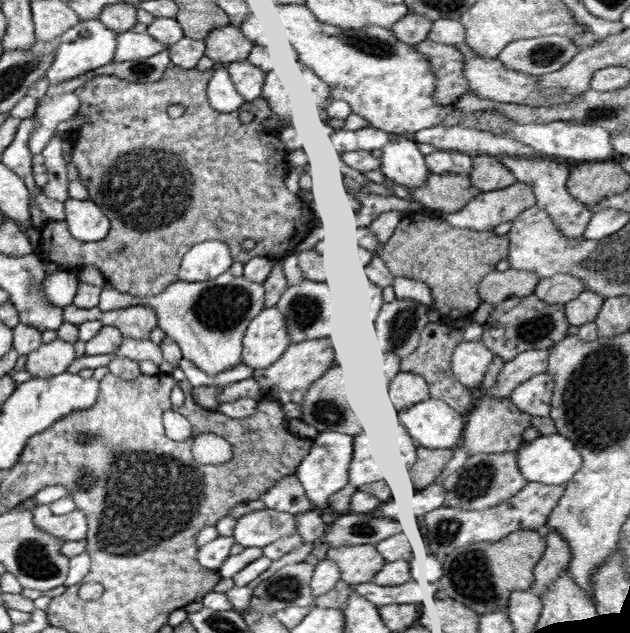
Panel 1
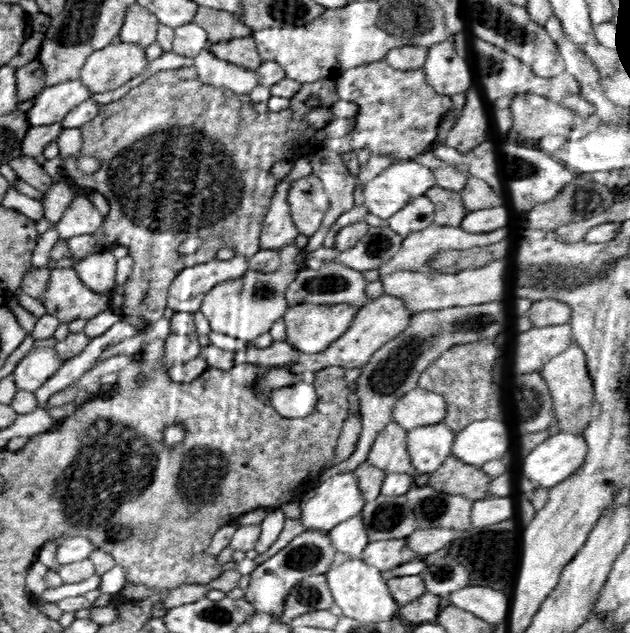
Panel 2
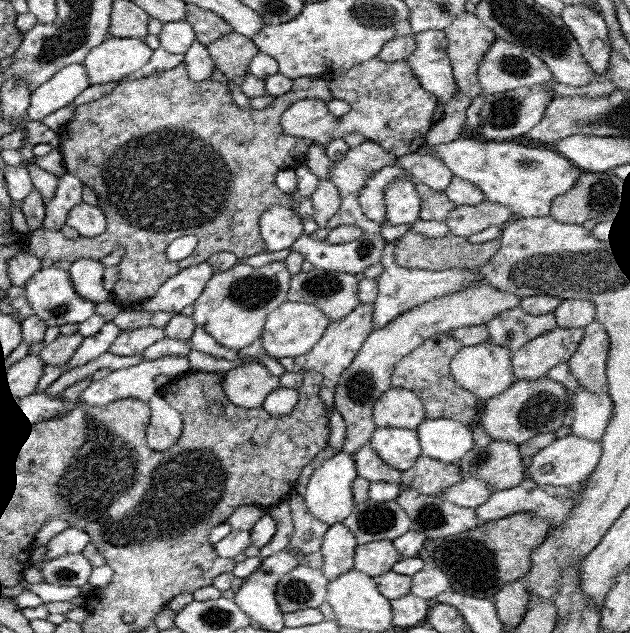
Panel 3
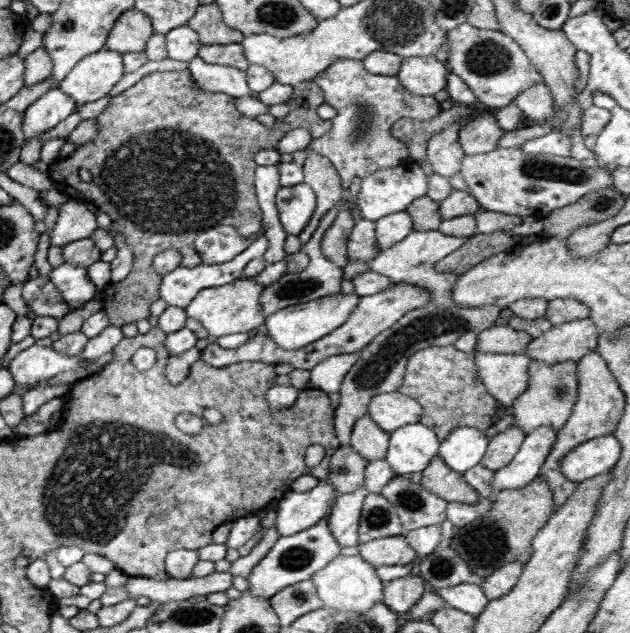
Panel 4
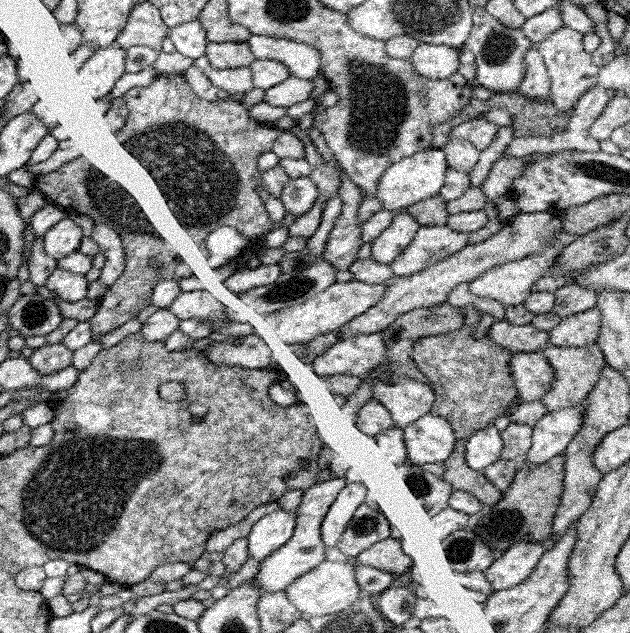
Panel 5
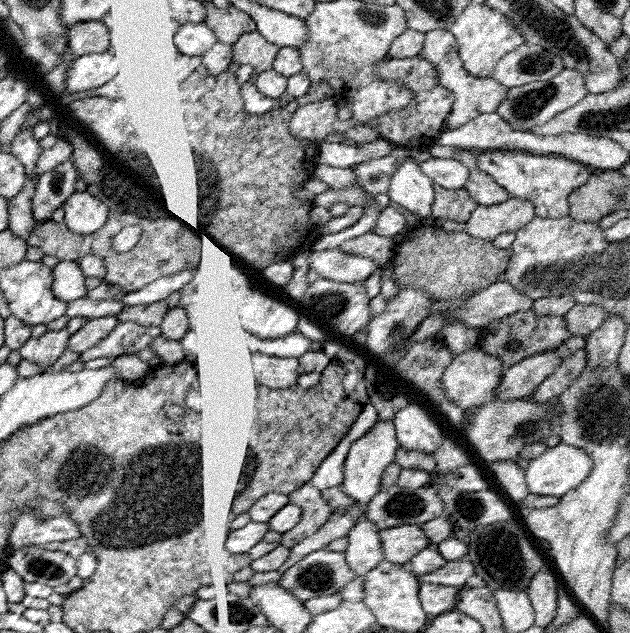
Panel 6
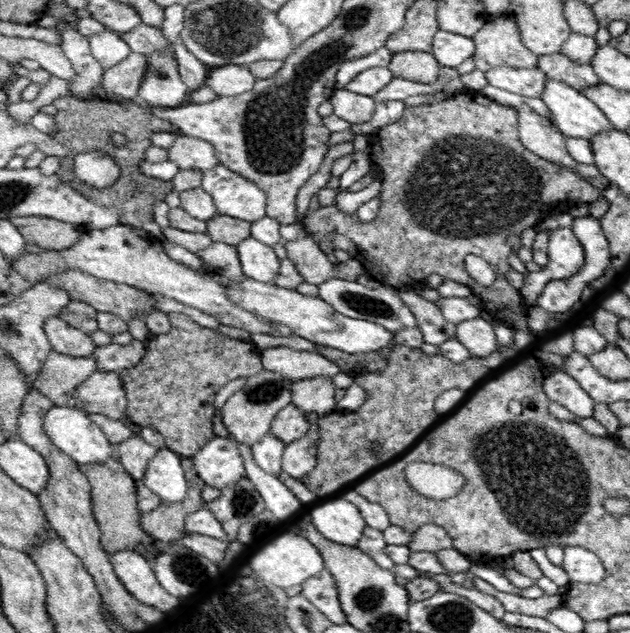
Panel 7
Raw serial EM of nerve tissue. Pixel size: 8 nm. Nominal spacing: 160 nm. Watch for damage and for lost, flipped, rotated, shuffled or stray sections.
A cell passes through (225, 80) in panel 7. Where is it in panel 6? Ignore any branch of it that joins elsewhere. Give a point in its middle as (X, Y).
(474, 96)

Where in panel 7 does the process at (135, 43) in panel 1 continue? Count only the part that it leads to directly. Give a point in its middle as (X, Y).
(576, 116)

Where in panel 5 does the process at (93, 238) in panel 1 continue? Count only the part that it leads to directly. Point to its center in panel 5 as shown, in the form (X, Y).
(65, 239)

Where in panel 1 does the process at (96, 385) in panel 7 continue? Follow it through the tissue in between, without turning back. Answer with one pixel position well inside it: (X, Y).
(471, 360)

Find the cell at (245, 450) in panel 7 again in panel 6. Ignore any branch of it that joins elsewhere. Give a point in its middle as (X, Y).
(365, 553)

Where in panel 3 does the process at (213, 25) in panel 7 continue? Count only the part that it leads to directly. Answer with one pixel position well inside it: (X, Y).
(330, 37)

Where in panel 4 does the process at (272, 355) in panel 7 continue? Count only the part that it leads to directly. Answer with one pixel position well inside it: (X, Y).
(328, 375)

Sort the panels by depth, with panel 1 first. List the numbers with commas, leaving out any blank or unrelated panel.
1, 6, 3, 2, 4, 5, 7

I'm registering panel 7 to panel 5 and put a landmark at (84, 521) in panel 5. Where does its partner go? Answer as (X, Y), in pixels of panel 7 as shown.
(522, 501)

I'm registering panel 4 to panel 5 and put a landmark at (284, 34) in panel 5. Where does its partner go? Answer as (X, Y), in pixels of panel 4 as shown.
(274, 41)

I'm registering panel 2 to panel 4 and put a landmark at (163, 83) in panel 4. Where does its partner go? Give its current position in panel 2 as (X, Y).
(171, 82)

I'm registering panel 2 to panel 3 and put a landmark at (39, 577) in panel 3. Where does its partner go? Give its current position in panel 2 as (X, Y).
(44, 577)

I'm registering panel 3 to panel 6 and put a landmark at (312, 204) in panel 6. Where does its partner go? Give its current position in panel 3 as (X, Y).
(305, 196)

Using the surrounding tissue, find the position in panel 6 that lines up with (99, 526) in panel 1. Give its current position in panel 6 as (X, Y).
(103, 520)

